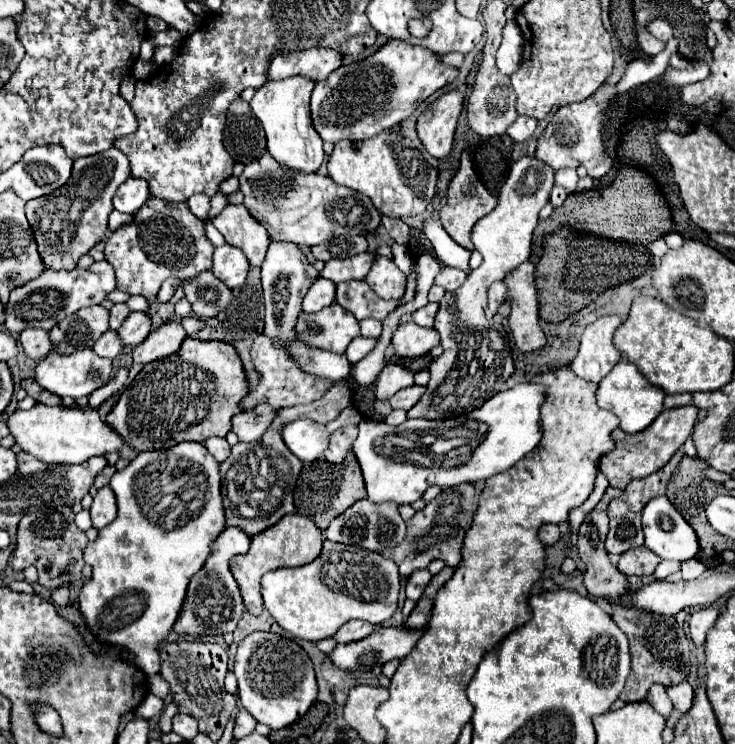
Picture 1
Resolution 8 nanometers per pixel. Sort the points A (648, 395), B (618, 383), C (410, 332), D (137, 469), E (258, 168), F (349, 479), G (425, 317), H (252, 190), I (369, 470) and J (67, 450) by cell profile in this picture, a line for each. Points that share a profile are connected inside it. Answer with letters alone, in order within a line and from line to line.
A B
C
D
E H
F
G
I
J

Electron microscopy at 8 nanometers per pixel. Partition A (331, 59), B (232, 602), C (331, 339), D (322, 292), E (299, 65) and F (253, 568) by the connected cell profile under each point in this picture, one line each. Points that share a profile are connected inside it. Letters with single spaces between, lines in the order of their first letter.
A E
B
C
D
F

